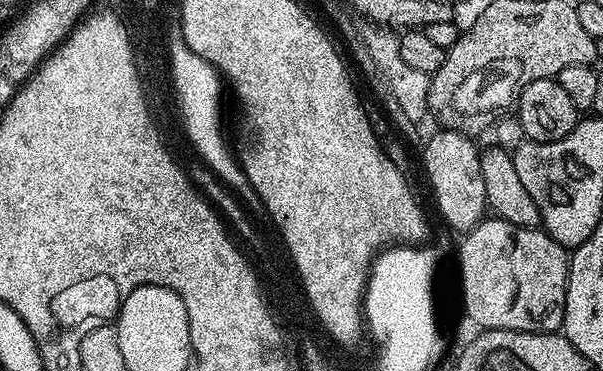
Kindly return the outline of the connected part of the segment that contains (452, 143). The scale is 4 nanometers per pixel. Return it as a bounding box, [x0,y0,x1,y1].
[422,129,487,233]

